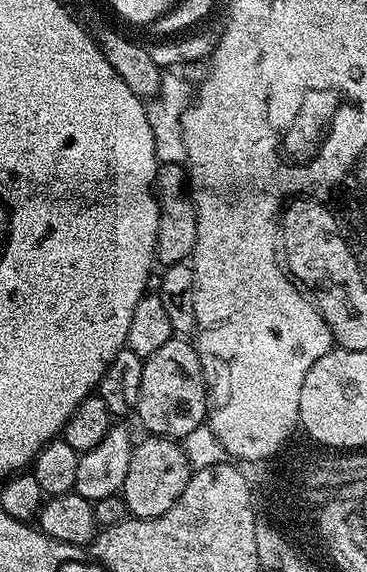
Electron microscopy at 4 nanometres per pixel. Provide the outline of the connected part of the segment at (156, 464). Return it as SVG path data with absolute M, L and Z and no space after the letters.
M145 436L145 441L137 440L132 446L129 471L122 496L132 517L157 517L170 507L186 491L186 483L192 477L194 468L187 459L187 453L179 440L171 437Z

